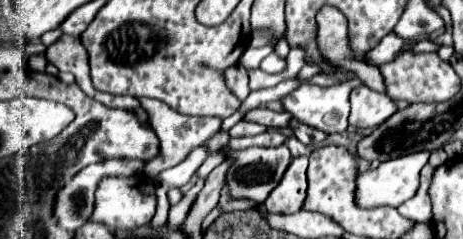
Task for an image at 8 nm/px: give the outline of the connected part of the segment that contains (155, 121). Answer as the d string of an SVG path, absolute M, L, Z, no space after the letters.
M141 97L139 103L147 111L149 123L155 129L155 133L159 135L159 139L161 139L161 153L159 153L159 157L147 161L145 169L143 169L151 179L155 179L161 171L179 165L195 147L207 143L209 137L213 137L219 131L219 127L221 127L221 119L217 119L217 117L187 117L187 115L179 115L177 111L173 111L169 105L165 105L159 99Z

